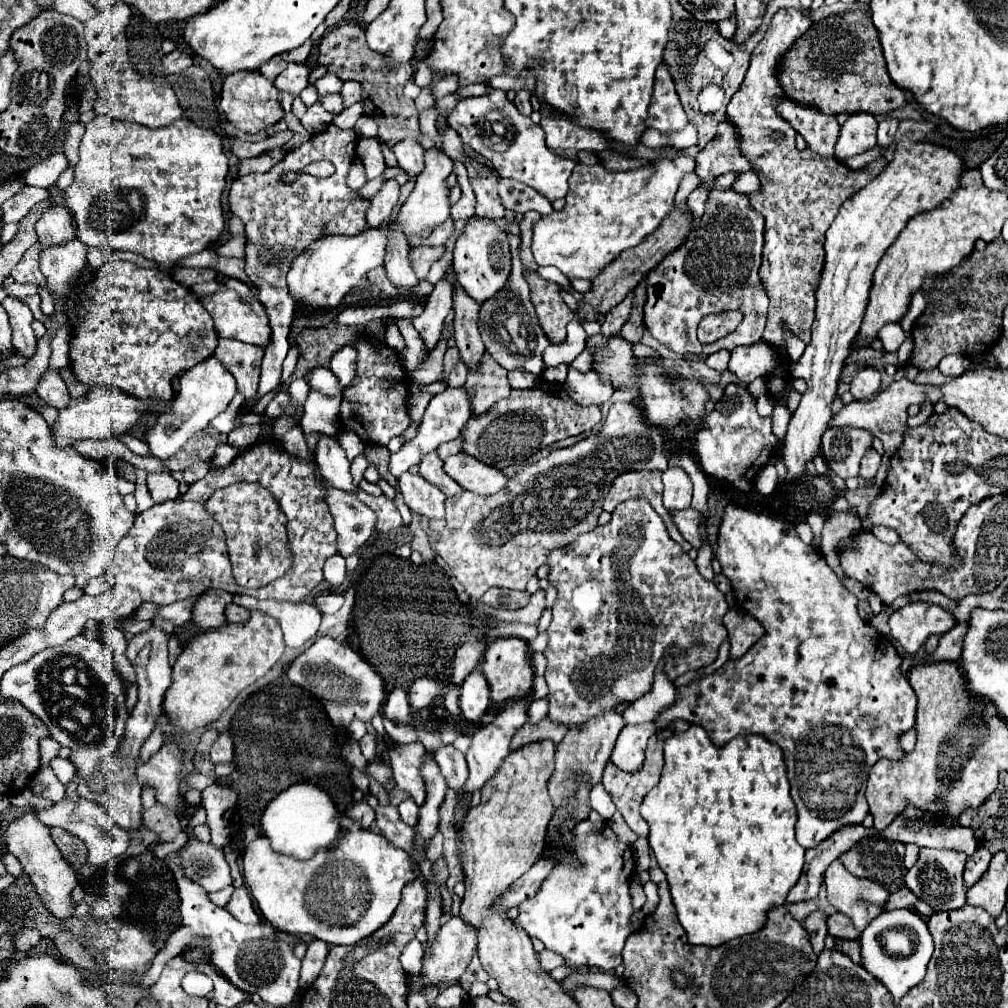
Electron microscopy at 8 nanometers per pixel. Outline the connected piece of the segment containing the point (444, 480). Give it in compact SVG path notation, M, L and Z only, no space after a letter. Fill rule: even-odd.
M435 451L429 453L427 457L423 457L423 461L419 463L419 473L427 481L431 481L435 487L439 487L447 497L455 497L455 495L463 493L461 485L443 471L443 461L437 457Z

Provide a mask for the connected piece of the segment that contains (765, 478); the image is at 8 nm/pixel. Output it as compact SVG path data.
M769 463L769 465L765 465L763 471L759 471L757 481L755 481L755 487L757 487L759 493L769 495L769 493L775 491L775 487L777 487L777 479L779 479L779 477L777 477L777 473L775 473L775 467Z

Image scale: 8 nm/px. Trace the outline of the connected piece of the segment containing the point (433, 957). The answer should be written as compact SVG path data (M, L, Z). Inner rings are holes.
M453 917L439 931L431 955L423 959L421 971L435 985L439 985L441 981L461 977L477 949L477 939L479 939L477 927L469 925L461 917Z

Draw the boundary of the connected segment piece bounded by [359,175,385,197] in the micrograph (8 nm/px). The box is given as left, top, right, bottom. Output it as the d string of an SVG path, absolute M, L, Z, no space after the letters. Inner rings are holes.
M379 175L379 177L375 177L375 179L371 179L363 189L359 189L361 193L363 193L363 197L373 197L375 193L379 193L381 191L381 187L385 185L385 177L383 175Z

